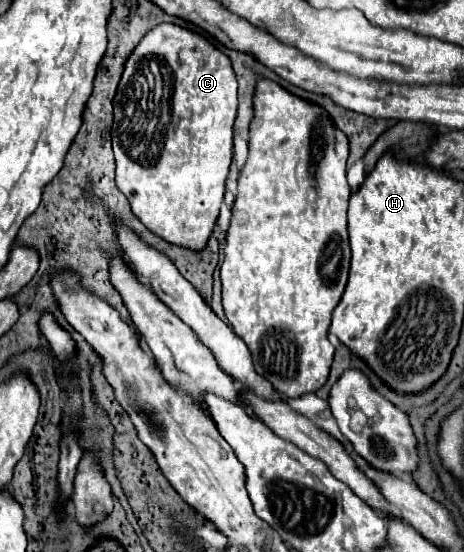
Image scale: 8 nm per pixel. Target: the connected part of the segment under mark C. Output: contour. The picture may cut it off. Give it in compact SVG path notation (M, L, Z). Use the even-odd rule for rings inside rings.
M159 24L141 40L135 54L127 60L113 104L115 122L111 136L117 160L117 188L127 196L133 214L153 234L175 246L201 252L215 228L233 158L237 80L231 60L201 34L193 34L175 24Z

